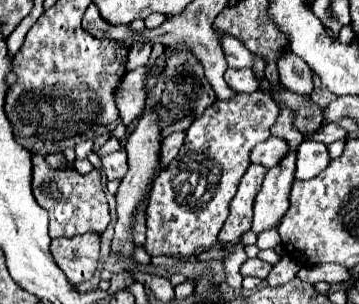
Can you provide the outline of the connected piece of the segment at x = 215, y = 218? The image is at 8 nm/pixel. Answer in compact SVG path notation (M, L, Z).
M251 92L251 94L235 94L229 100L217 100L213 106L205 110L201 118L197 118L189 130L185 132L185 142L171 166L163 170L153 184L149 206L147 206L147 242L145 248L149 256L161 254L193 254L193 250L215 244L215 236L223 228L223 222L229 214L231 198L235 196L237 184L245 170L249 168L249 150L267 140L271 136L269 128L277 118L277 104L267 92Z

